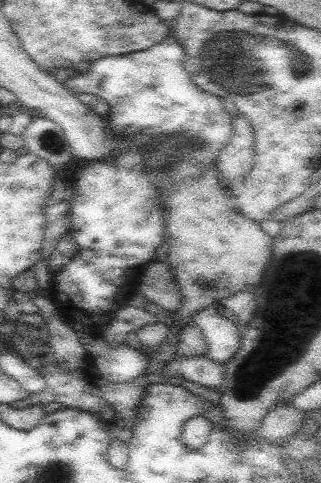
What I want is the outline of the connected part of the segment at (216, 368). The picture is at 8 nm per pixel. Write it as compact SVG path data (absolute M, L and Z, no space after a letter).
M208 355L177 357L180 376L203 387L220 389L224 380L225 363L215 363Z

